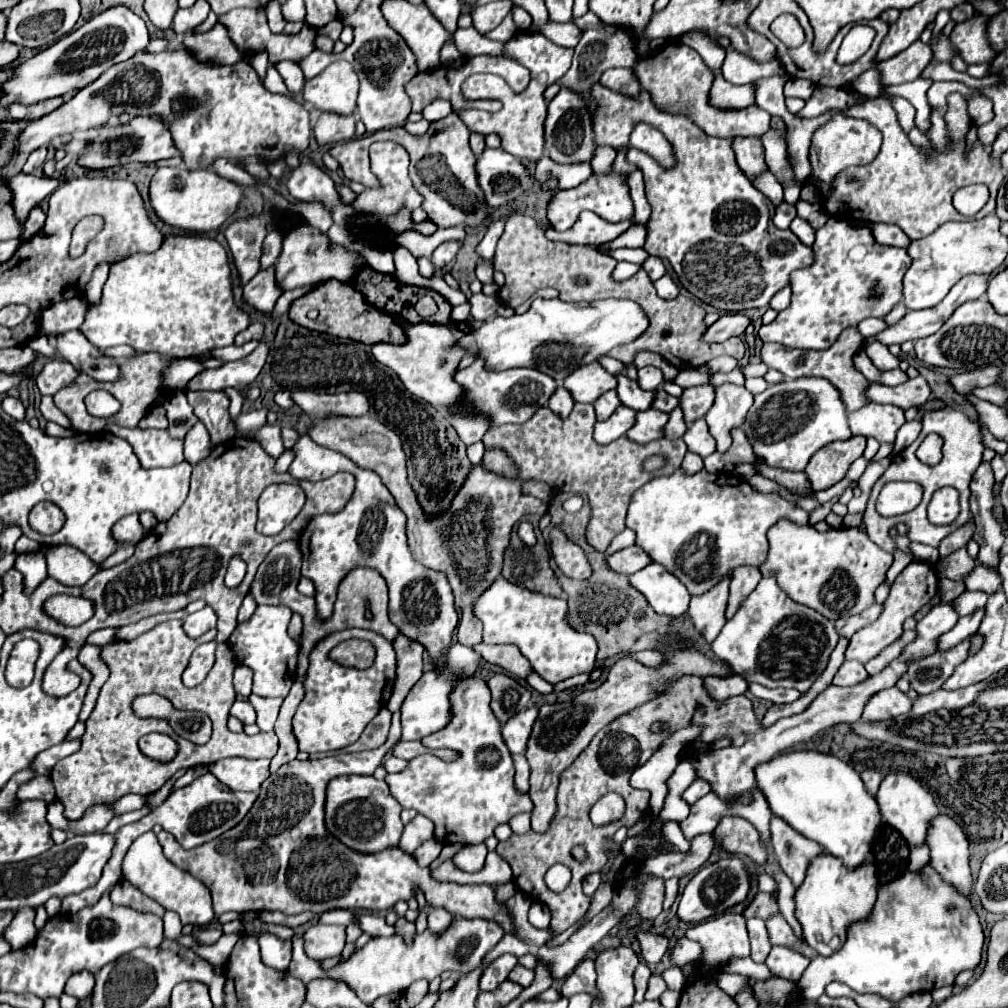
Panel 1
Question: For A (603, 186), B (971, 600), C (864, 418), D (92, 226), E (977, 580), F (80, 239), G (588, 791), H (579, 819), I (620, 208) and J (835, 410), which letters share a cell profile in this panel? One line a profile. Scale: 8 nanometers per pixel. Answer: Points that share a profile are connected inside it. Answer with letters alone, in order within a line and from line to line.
A I
B
C
D F
E
G H
J

